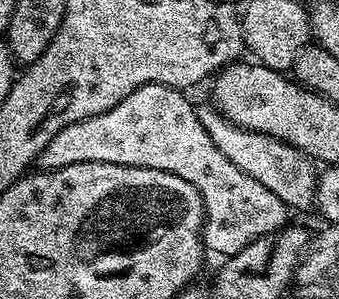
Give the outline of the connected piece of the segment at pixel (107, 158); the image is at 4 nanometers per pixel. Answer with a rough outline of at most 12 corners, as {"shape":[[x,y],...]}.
{"shape":[[144,85],[63,127],[41,152],[151,167],[205,204],[210,254],[285,228],[291,210],[199,123],[194,102]]}

